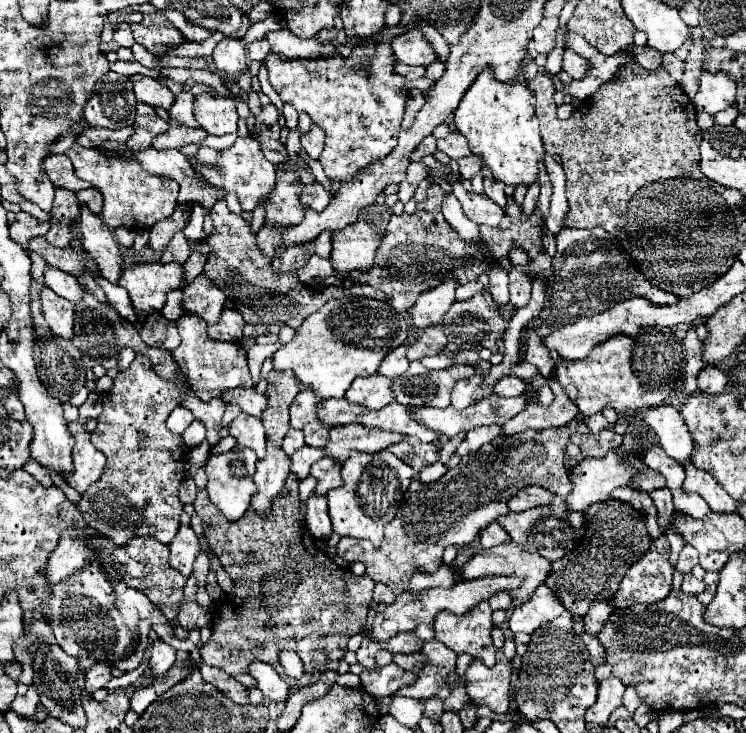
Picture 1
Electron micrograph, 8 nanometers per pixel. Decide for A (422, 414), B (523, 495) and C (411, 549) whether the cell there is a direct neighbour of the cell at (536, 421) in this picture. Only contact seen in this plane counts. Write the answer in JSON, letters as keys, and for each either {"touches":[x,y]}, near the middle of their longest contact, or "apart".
{"A":{"touches":[516,414]},"B":"apart","C":{"touches":[543,428]}}

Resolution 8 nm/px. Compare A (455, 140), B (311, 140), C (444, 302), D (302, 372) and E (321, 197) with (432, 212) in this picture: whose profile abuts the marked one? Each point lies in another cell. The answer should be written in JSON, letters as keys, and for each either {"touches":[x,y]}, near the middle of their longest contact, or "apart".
{"A":"apart","B":"apart","C":{"touches":[432,288]},"D":{"touches":[394,308]},"E":"apart"}

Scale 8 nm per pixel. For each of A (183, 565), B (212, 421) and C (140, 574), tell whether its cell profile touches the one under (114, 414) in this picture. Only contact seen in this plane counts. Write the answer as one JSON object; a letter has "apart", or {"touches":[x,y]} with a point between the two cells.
{"A":{"touches":[175,534]},"B":{"touches":[184,396]},"C":{"touches":[129,539]}}

